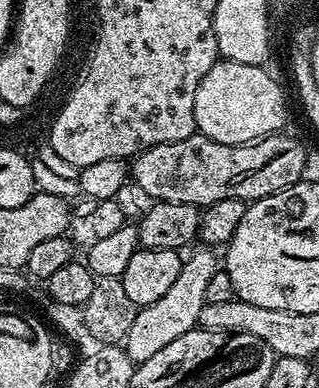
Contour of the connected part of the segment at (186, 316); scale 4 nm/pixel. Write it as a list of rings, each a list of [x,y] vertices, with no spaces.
[[[194,249],[192,251],[194,254],[182,261],[179,277],[175,280],[175,284],[171,284],[167,296],[155,300],[155,304],[138,309],[135,324],[131,324],[131,332],[127,332],[123,343],[127,356],[135,364],[151,360],[151,356],[155,356],[155,352],[159,352],[162,348],[167,348],[171,340],[179,340],[179,336],[183,336],[197,326],[197,317],[206,303],[207,284],[219,269],[218,255],[216,258],[213,255],[216,253],[212,249],[200,249]]]

